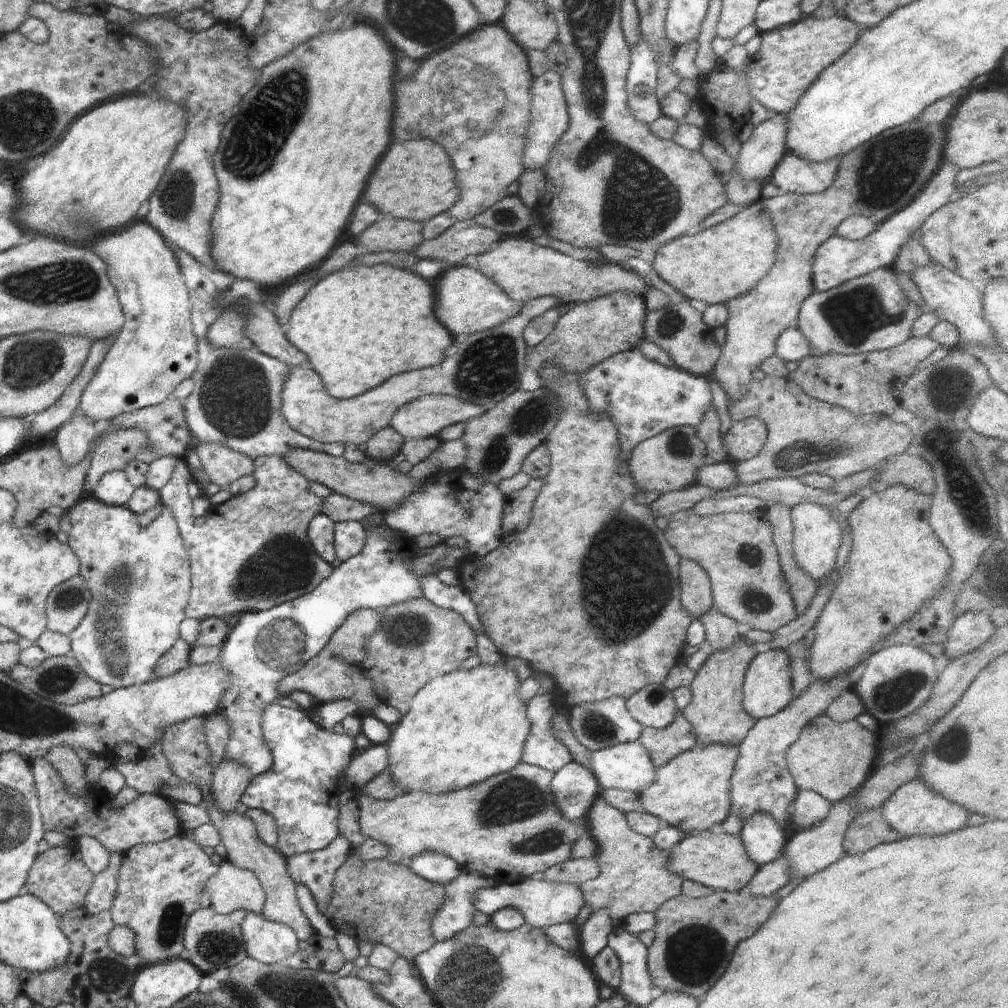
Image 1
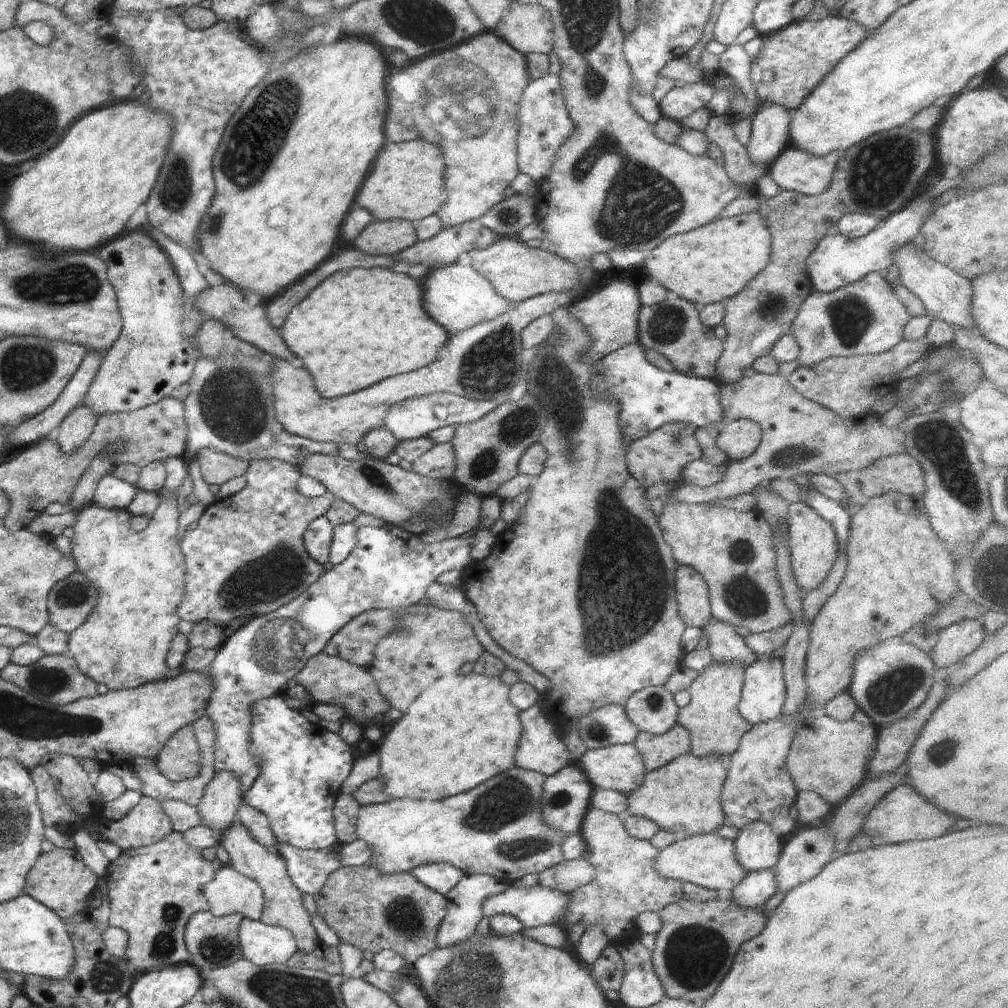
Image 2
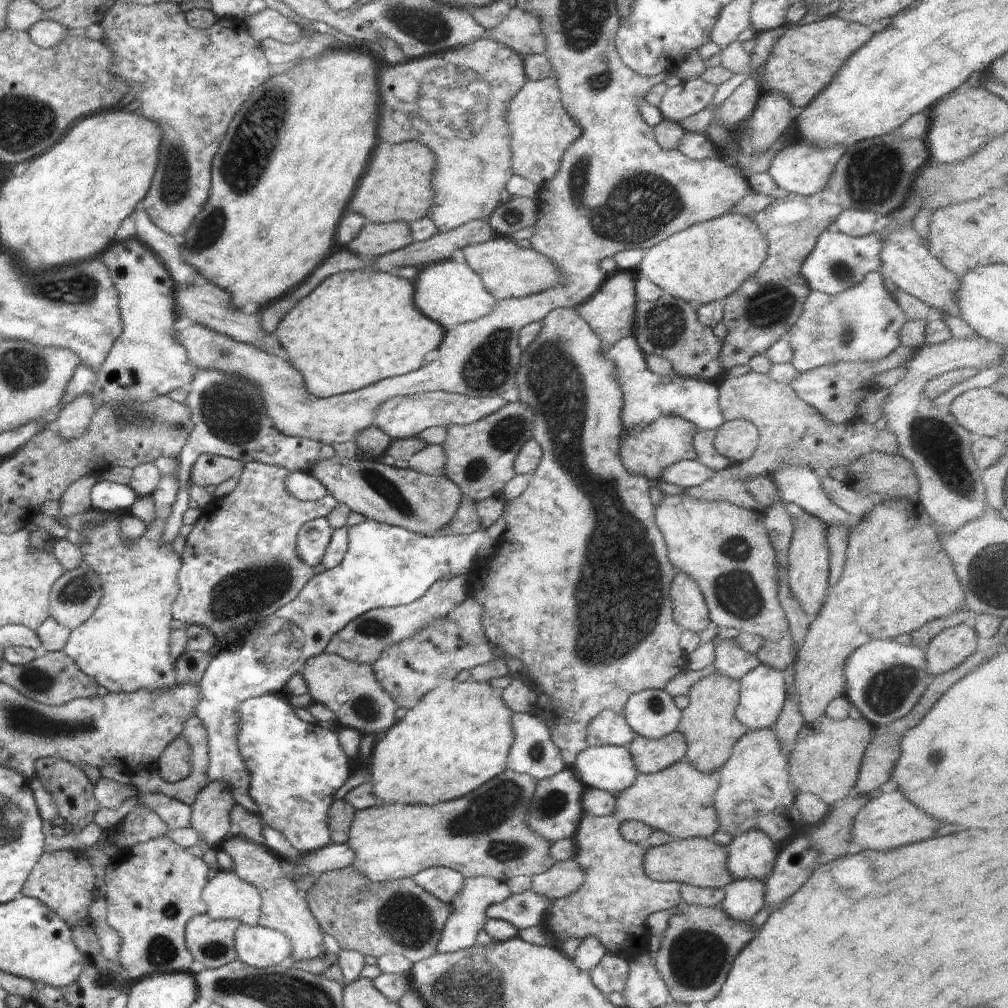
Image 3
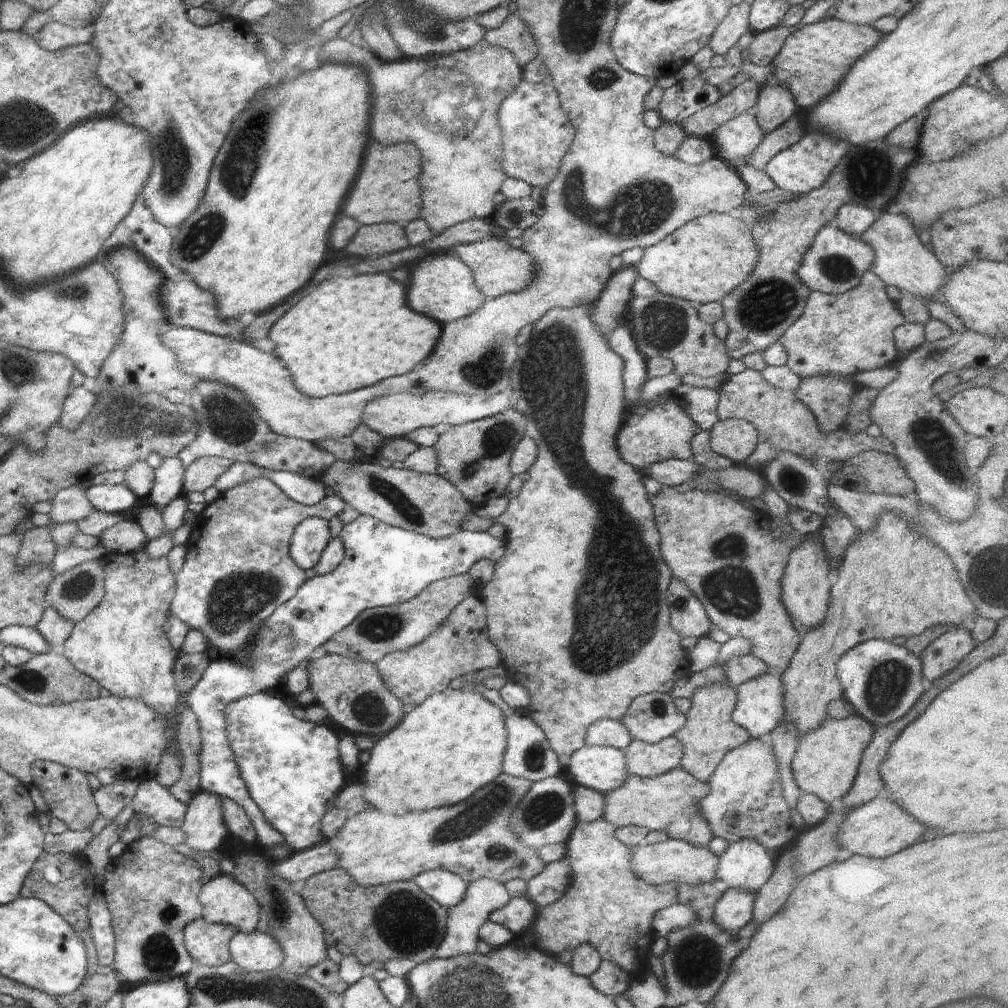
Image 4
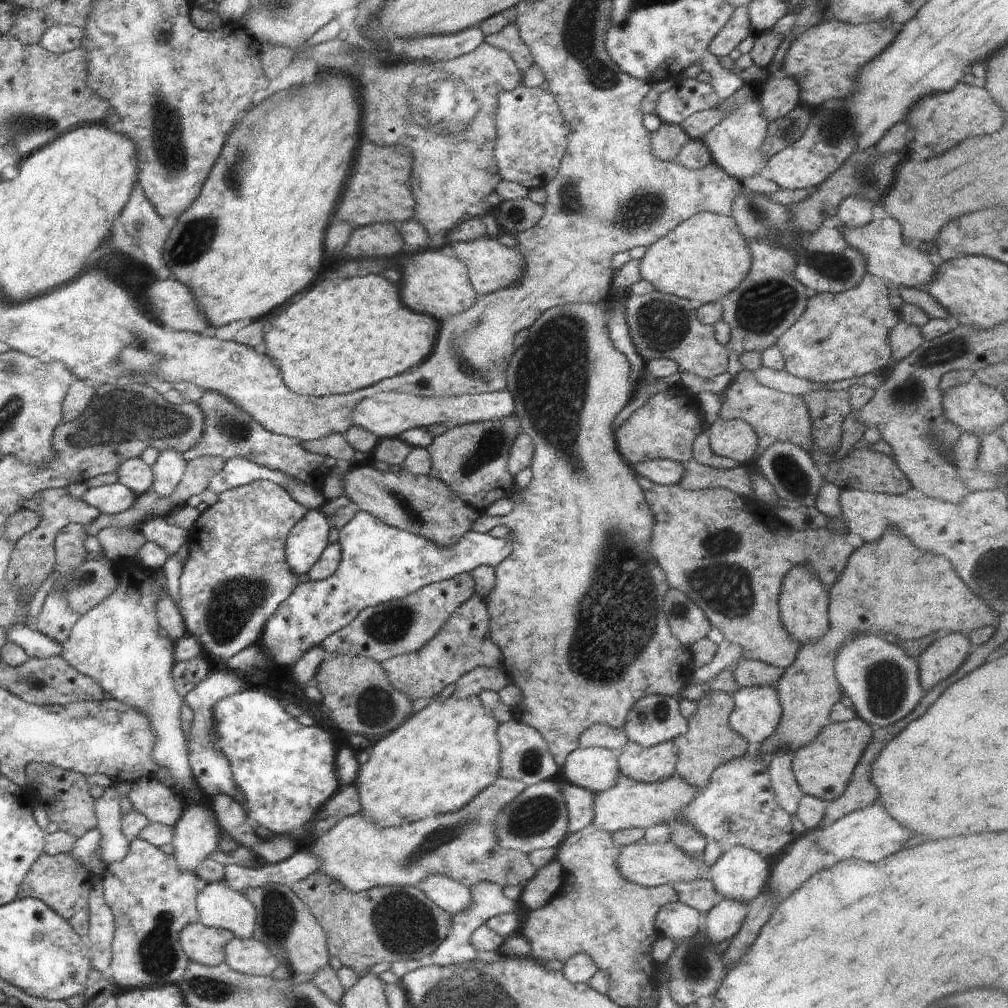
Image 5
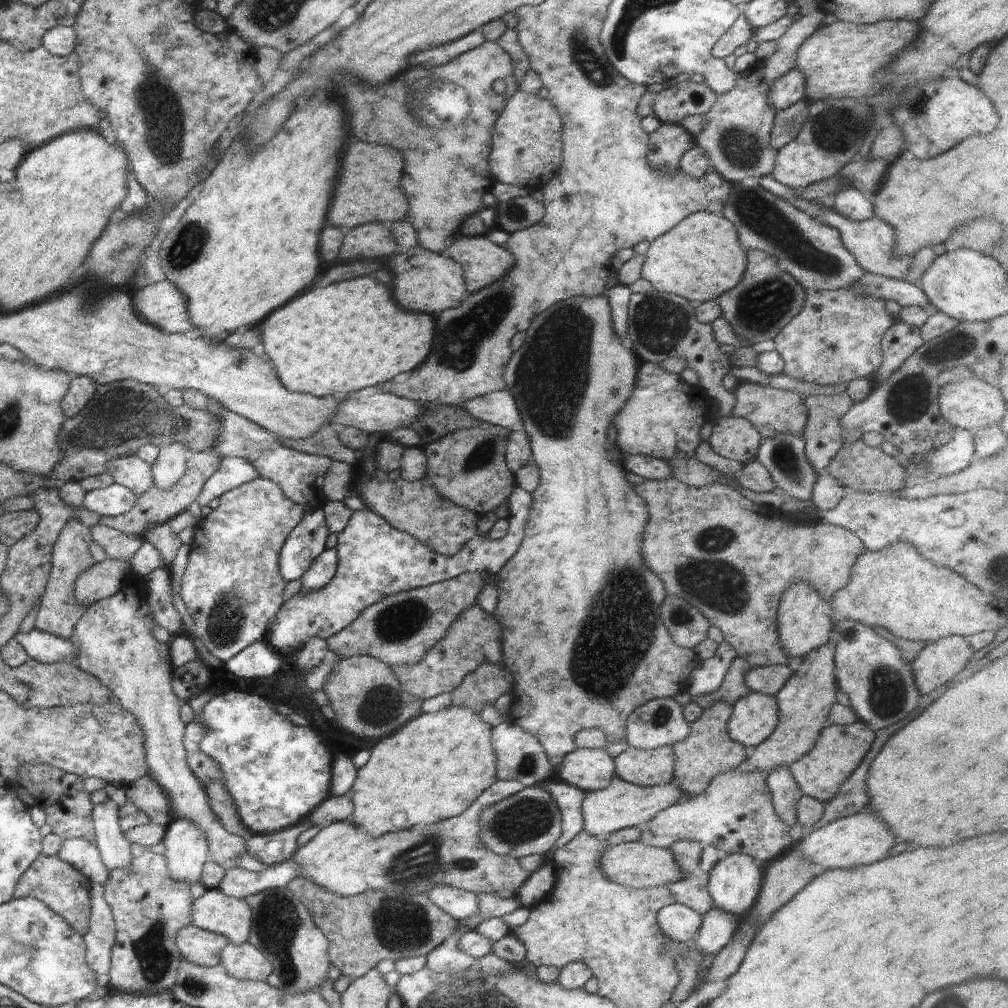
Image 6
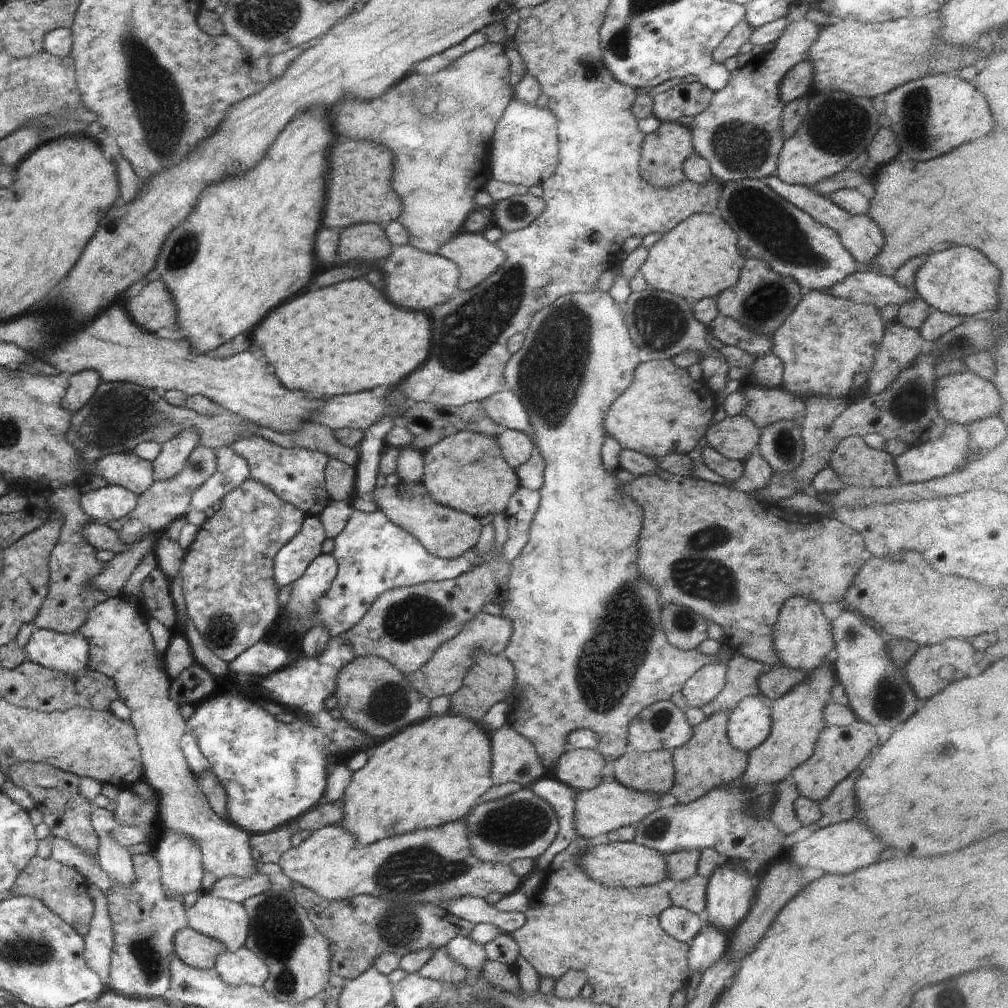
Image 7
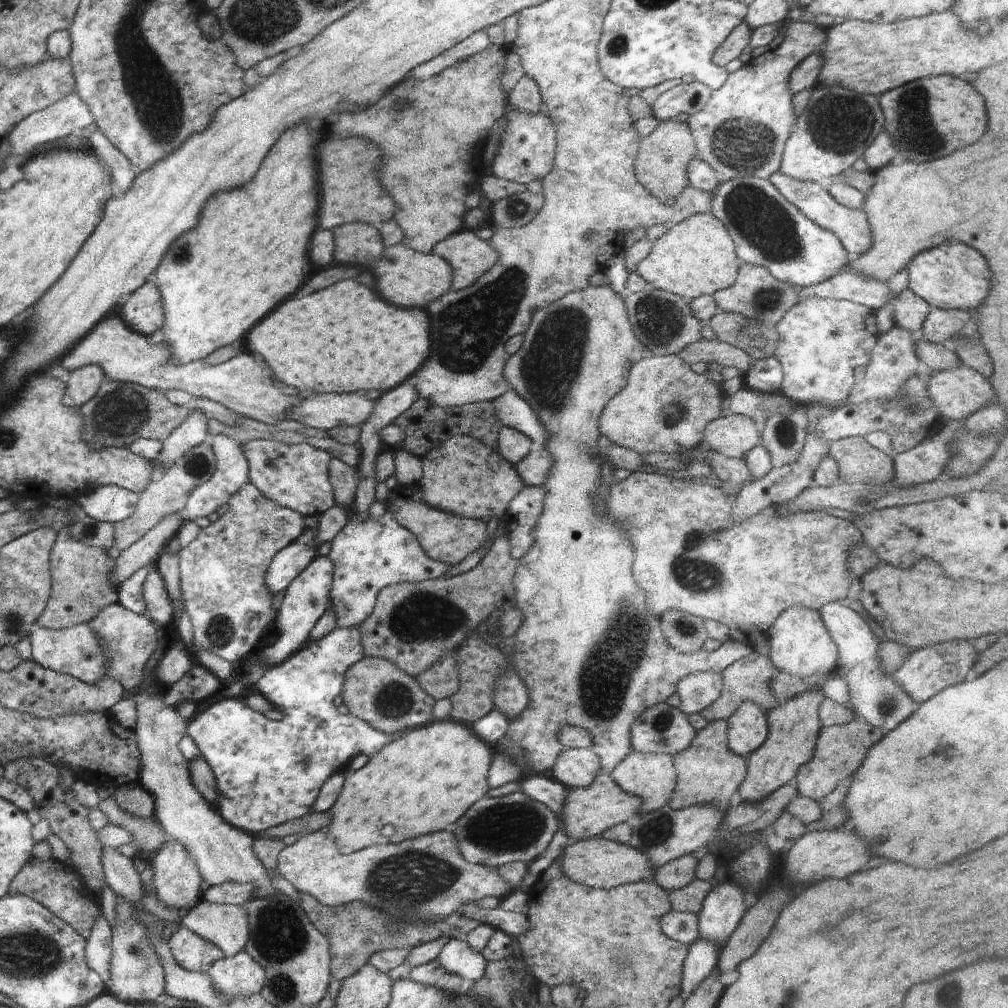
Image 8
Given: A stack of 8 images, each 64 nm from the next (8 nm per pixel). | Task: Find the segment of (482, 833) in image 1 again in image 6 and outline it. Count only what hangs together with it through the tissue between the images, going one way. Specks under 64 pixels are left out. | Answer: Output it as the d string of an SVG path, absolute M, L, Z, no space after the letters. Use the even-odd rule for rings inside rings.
M497 780L490 786L468 810L452 820L444 820L430 826L414 826L410 830L384 834L380 837L368 837L363 829L352 826L348 820L331 823L320 828L319 832L308 843L300 846L291 859L299 865L299 876L315 883L325 892L350 897L367 891L392 892L394 894L423 895L428 897L430 890L436 886L448 886L454 889L476 894L478 897L487 893L497 893L505 889L514 894L530 876L521 868L518 859L502 857L490 853L478 839L481 825L479 816L484 808L501 802L525 788L514 780Z

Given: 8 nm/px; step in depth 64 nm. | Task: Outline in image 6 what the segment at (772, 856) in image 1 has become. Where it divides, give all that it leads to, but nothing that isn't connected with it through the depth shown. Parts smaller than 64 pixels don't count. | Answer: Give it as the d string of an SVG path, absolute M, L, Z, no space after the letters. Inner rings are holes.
M728 855L727 858L718 862L709 873L707 883L713 907L740 919L750 912L761 890L765 866L745 855Z

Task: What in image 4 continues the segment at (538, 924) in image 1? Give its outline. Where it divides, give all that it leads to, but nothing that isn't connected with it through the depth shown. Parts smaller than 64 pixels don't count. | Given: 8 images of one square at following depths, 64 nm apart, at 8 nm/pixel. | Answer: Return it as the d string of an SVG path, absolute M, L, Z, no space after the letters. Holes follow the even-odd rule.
M530 896L514 897L504 908L492 912L489 920L500 926L506 926L510 932L518 934L518 932L534 926L537 910L538 908L530 900Z

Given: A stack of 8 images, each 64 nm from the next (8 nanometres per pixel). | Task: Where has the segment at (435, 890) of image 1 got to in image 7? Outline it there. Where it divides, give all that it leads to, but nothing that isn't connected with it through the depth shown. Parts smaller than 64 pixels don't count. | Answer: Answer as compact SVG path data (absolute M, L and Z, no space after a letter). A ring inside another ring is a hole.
M294 882L289 891L306 910L310 922L329 942L331 974L337 974L346 982L374 967L374 961L384 953L403 957L427 947L440 949L453 938L469 936L473 929L471 922L452 916L436 904L398 906L390 900L366 895L350 900L326 900L314 890Z

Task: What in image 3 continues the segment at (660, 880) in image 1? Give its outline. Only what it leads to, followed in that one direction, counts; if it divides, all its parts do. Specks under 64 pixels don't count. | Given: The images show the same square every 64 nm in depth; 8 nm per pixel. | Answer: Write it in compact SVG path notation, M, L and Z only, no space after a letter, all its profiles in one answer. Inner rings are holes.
M585 814L573 837L578 866L586 872L586 882L568 896L556 899L550 906L550 916L544 925L554 934L558 948L568 938L596 936L606 952L626 960L647 950L650 936L646 916L667 911L682 900L680 883L652 880L644 872L645 846L632 844L620 834L620 822L613 816Z

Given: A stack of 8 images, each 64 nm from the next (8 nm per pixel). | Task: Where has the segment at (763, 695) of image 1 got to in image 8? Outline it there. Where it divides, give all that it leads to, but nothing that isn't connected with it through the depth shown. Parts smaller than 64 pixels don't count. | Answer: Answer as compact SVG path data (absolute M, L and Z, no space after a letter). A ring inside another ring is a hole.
M744 700L727 720L728 748L738 756L746 757L768 738L767 714L758 704Z

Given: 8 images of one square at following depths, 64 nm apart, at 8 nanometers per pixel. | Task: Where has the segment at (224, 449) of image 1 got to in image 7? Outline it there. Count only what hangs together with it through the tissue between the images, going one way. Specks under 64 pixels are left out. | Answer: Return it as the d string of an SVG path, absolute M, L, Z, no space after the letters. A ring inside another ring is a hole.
M197 445L192 449L184 468L172 480L155 480L148 491L137 495L137 507L129 515L112 520L107 525L116 531L124 544L134 544L146 535L158 534L169 528L176 519L184 517L190 506L192 493L202 486L217 469L215 450L208 446Z

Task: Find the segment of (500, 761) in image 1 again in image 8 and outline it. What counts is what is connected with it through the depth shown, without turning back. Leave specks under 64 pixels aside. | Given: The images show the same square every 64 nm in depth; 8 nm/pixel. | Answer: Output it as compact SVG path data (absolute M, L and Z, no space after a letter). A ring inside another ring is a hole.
M450 718L418 730L410 730L406 736L398 738L396 742L382 748L376 756L372 756L372 760L364 768L346 778L336 804L330 808L332 824L328 828L328 834L342 844L342 852L354 852L372 844L398 844L402 840L416 838L428 832L446 830L490 790L487 776L493 753L493 747L475 734L471 726ZM386 826L388 830L392 830L392 834L388 836L382 832Z

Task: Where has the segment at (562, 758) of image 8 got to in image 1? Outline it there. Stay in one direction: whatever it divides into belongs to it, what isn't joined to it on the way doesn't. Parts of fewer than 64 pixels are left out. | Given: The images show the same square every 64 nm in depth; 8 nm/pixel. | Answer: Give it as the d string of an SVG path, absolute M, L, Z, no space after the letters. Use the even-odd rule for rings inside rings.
M638 740L592 751L588 768L598 778L598 784L602 790L620 789L636 793L642 792L642 788L648 788L650 784L654 784L654 778L656 778L654 774L658 770L658 766L654 766L648 750Z

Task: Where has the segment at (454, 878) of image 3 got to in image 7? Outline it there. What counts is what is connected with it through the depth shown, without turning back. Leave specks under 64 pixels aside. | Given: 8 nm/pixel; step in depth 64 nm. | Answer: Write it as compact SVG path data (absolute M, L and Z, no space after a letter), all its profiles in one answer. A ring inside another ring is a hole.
M452 896L442 900L441 908L460 920L471 922L473 925L494 924L501 932L508 934L516 932L526 922L524 912L498 912L478 896L458 896L458 898Z

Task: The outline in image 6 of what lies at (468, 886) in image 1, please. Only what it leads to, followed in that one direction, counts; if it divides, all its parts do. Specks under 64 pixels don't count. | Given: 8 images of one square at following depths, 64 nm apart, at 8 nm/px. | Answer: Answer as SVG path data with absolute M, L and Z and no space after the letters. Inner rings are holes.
M496 893L481 895L479 897L481 914L478 917L460 921L460 928L455 931L455 934L427 955L428 960L425 968L434 973L464 974L475 960L458 949L459 936L468 930L474 930L479 923L486 919L511 914L522 906L523 904L517 894L512 898L499 898Z

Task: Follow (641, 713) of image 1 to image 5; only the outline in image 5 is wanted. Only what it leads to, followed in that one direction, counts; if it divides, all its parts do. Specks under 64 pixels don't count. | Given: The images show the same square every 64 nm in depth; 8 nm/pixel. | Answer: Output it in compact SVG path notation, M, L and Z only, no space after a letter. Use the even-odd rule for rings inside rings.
M653 695L638 700L630 708L622 730L629 743L654 747L686 733L688 722L674 698Z

